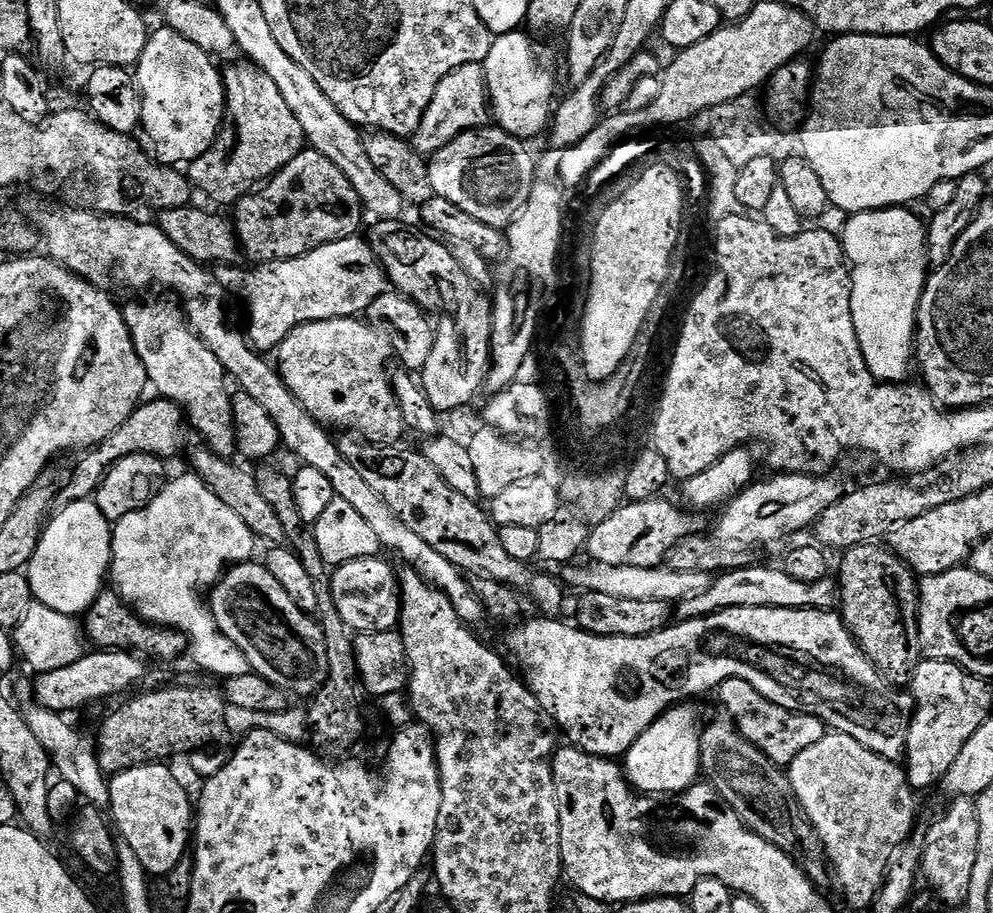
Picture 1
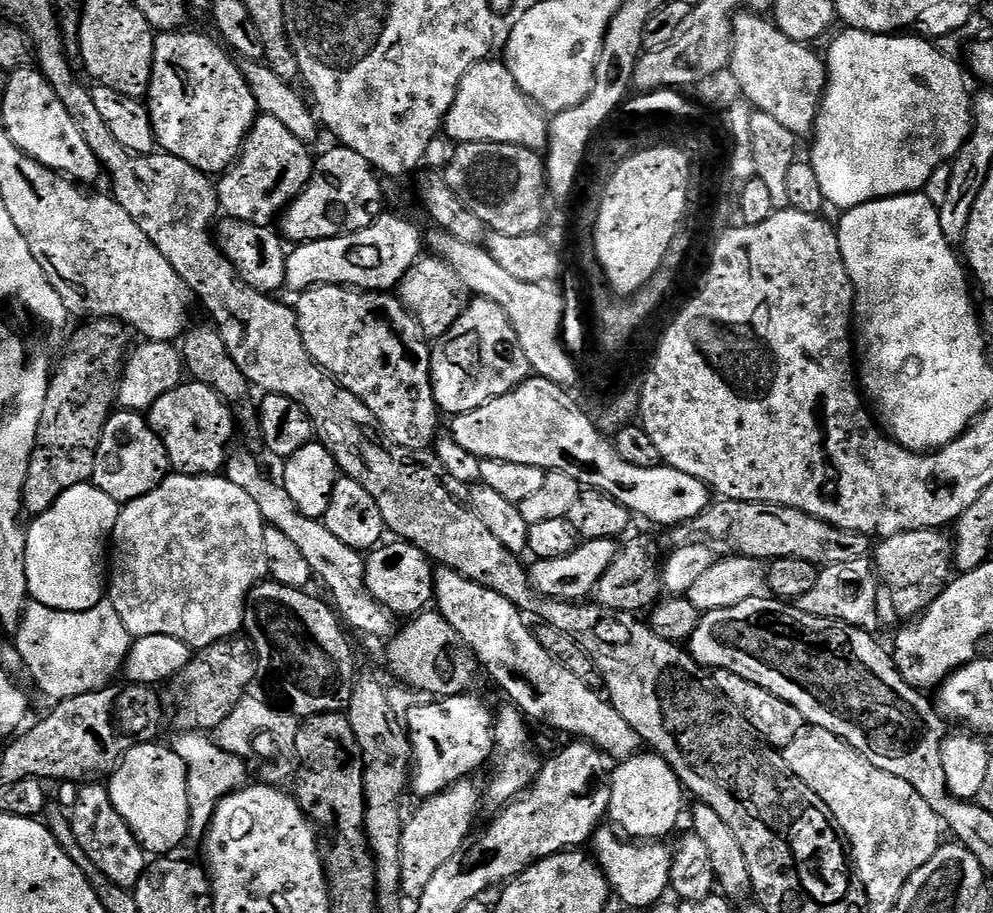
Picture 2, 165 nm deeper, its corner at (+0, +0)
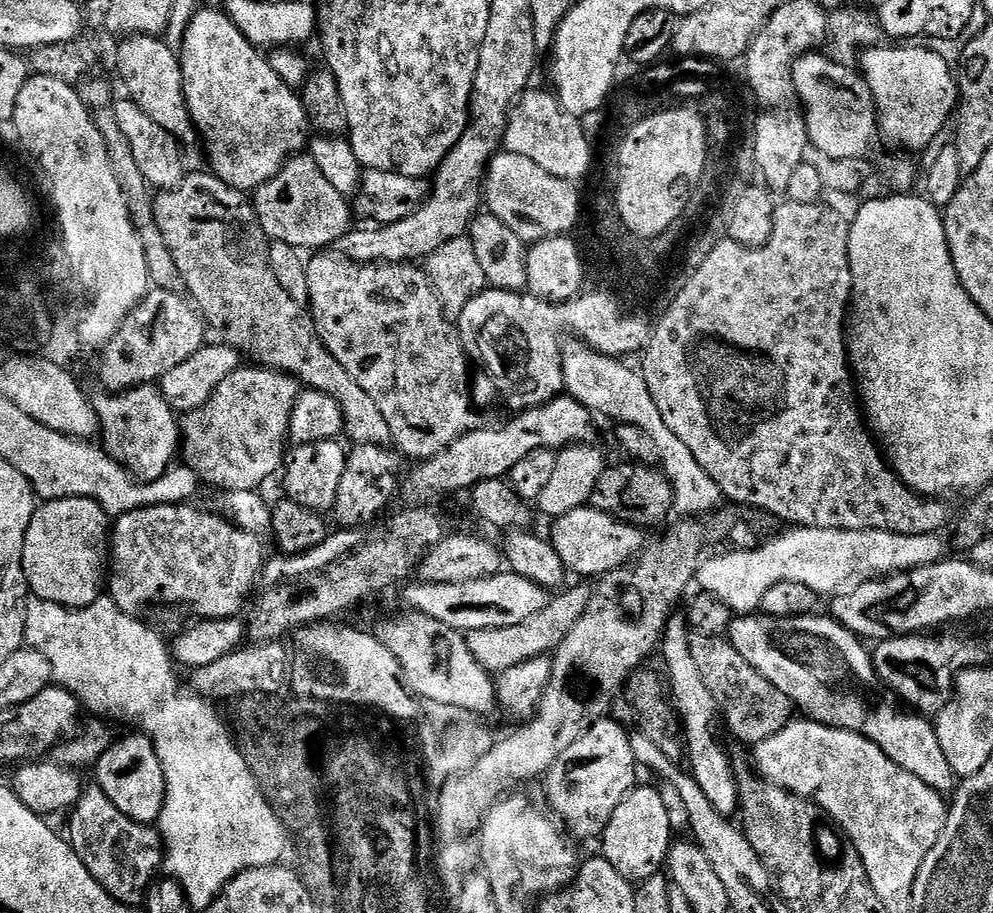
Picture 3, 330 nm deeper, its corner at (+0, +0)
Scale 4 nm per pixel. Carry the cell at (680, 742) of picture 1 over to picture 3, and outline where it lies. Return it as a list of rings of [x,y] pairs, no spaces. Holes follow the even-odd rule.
[[[637,786],[632,793],[614,810],[602,837],[604,859],[622,874],[622,878],[639,882],[657,875],[668,860],[668,849],[674,843],[674,833],[670,826],[670,814],[662,806],[659,787]]]

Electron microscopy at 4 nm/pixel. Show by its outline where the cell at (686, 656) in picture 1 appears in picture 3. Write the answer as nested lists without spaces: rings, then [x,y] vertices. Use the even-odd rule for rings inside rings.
[[[740,614],[726,636],[733,646],[805,717],[831,728],[845,728],[872,740],[902,770],[922,778],[941,794],[955,793],[958,777],[938,742],[936,725],[929,717],[902,706],[893,693],[878,687],[872,652],[865,641],[844,628],[831,615],[768,616]]]

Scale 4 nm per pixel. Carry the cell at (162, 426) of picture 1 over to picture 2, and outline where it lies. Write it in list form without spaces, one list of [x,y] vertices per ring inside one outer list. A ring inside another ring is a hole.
[[[195,382],[180,383],[174,390],[162,394],[162,398],[147,409],[146,419],[162,438],[173,473],[188,476],[223,473],[233,447],[232,435],[236,436],[238,429],[227,401],[210,386]]]

